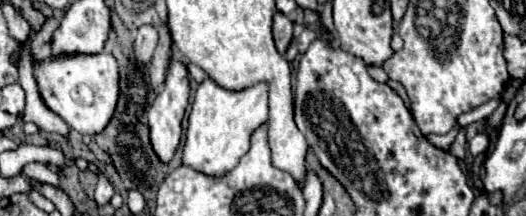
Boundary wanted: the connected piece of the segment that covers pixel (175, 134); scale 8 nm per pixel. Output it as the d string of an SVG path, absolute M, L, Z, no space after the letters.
M171 60L169 74L165 78L165 86L149 110L149 138L151 138L151 146L161 162L169 162L181 142L181 136L183 136L181 122L183 122L187 102L189 102L189 72L187 72L185 64Z

